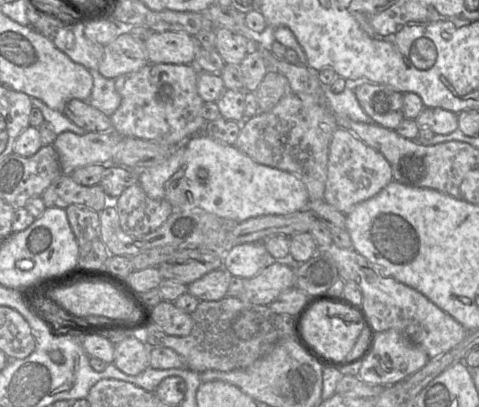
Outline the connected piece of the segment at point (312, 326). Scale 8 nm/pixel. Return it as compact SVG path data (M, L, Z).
M317 302L310 305L298 322L298 335L315 352L335 360L344 358L352 349L362 330L358 312L344 305L331 302Z

